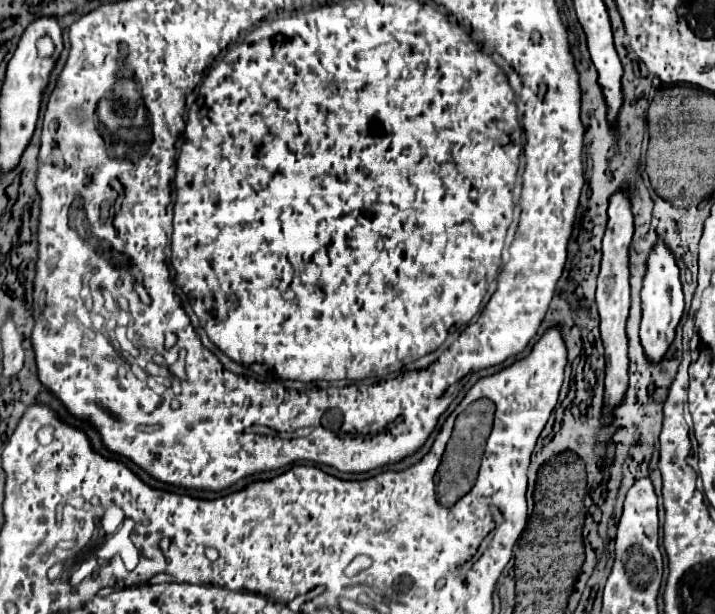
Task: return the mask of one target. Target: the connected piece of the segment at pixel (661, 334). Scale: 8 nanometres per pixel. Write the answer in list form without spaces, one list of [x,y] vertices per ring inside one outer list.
[[[657,241],[647,261],[647,275],[643,279],[643,291],[641,291],[641,311],[643,311],[641,345],[649,363],[659,363],[665,357],[671,343],[675,341],[675,331],[683,317],[683,307],[685,303],[683,303],[683,289],[679,283],[679,267],[675,263],[671,249],[663,241]]]

